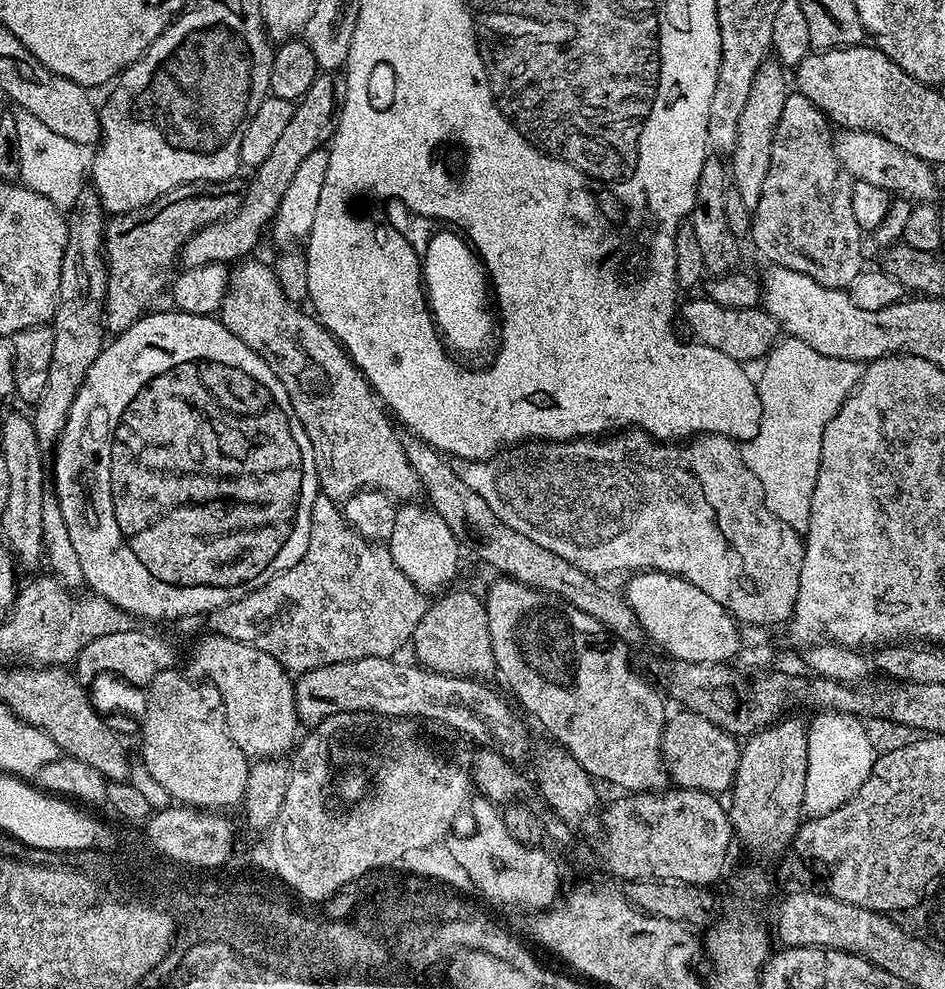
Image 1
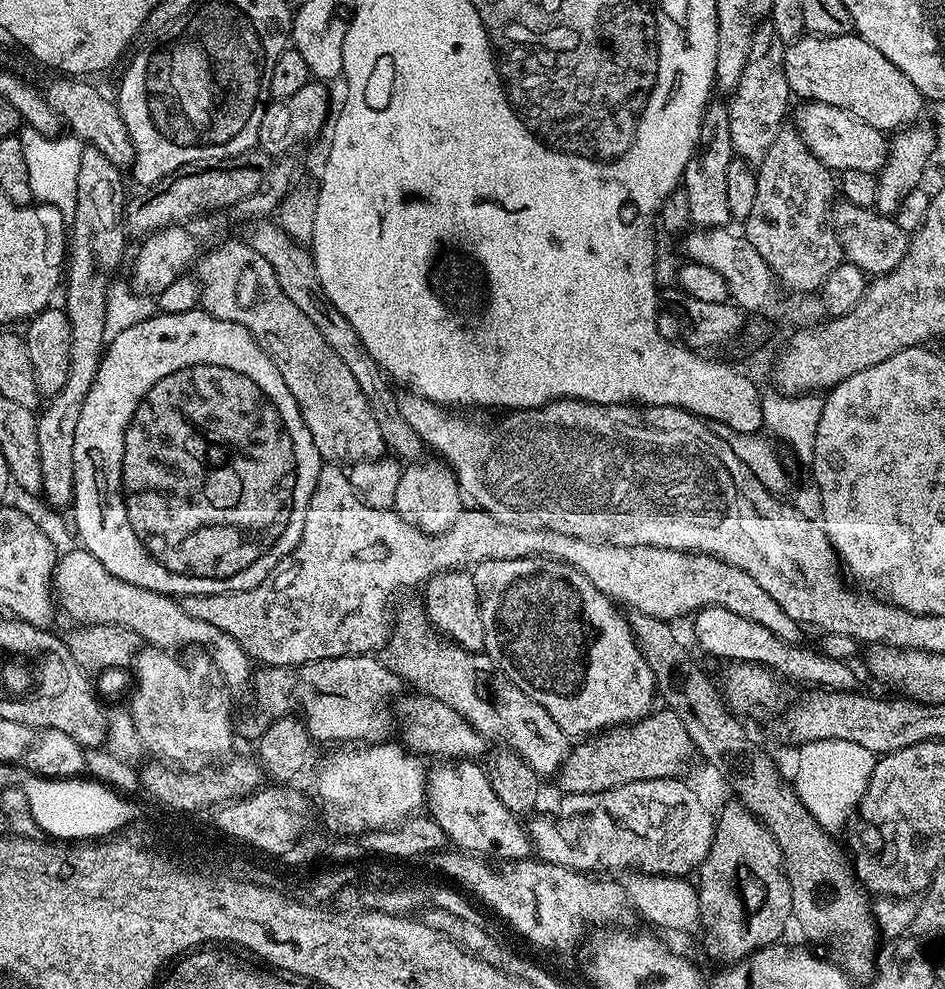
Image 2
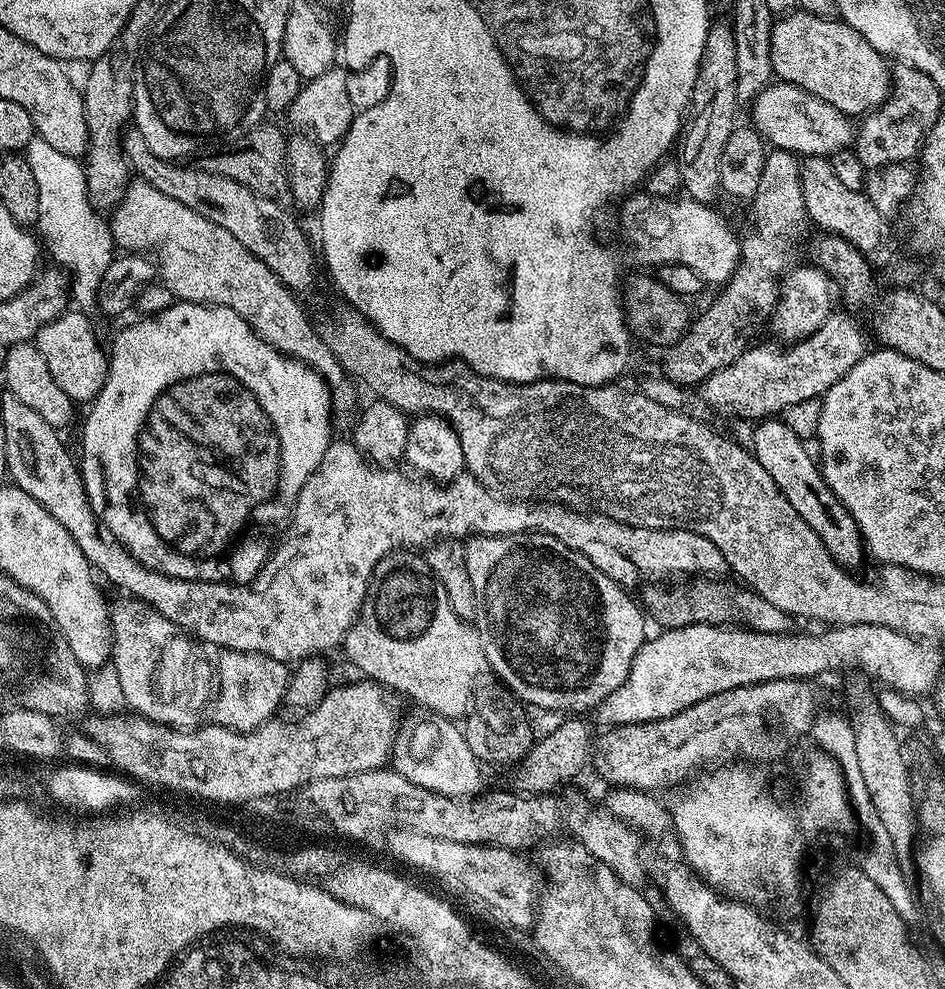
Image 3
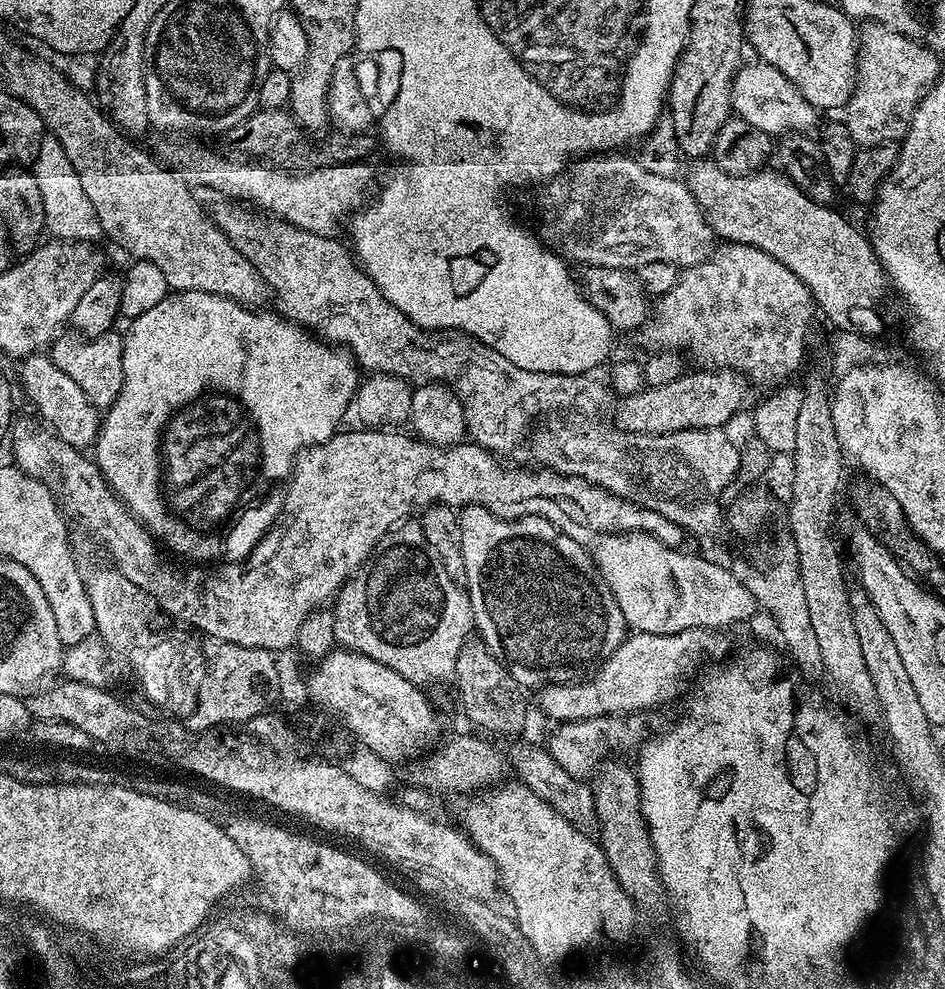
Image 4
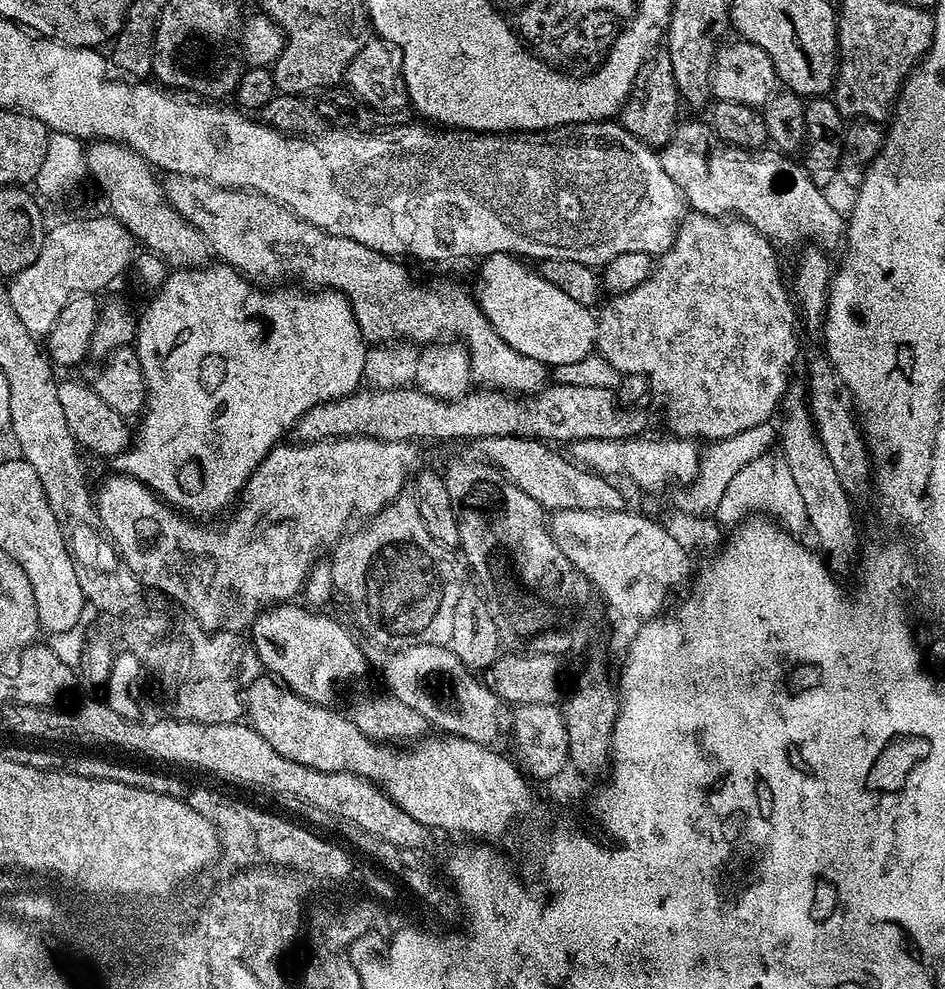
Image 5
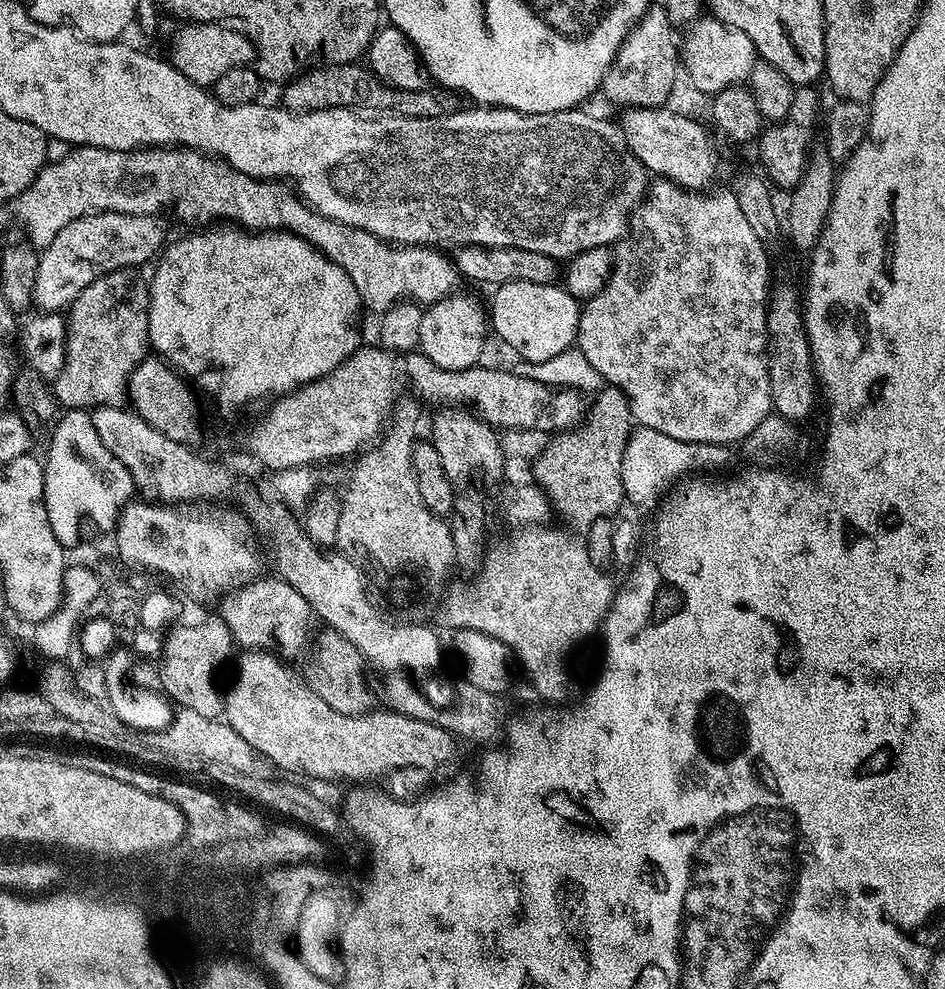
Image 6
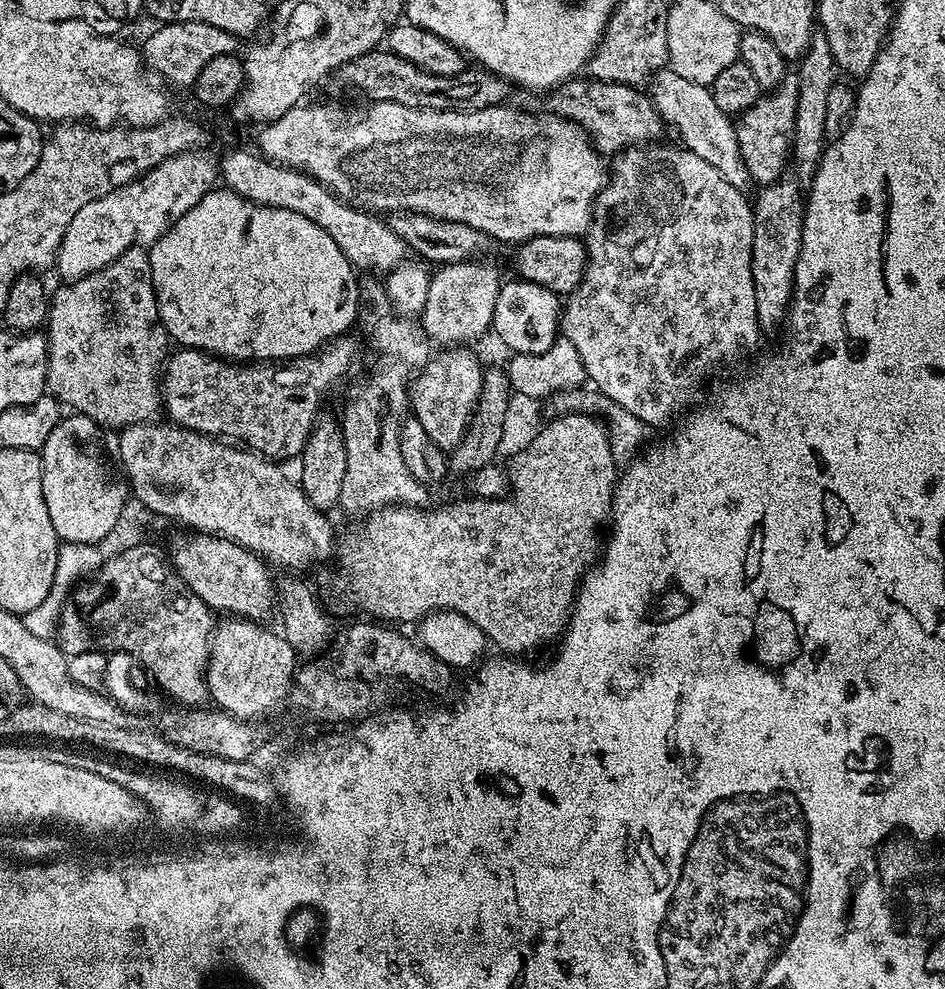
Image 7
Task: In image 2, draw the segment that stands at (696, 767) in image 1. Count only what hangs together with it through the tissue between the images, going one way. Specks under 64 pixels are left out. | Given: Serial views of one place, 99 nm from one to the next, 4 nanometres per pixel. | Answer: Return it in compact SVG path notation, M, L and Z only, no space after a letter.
M664 706L653 711L642 720L627 726L617 726L607 729L599 734L593 735L590 742L580 742L580 744L569 751L568 757L560 767L558 781L560 780L561 793L569 792L605 792L611 788L617 788L623 784L629 784L635 780L657 780L658 778L683 777L683 773L689 770L694 755L692 739L678 714L674 714L672 709Z

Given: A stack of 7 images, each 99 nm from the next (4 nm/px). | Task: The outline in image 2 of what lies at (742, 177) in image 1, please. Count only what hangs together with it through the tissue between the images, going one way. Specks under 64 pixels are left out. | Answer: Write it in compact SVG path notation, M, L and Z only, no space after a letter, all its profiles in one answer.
M763 21L751 38L745 69L727 105L733 153L752 166L759 165L766 151L773 145L774 138L785 123L788 100L792 98L789 83L786 82L785 47L771 21Z

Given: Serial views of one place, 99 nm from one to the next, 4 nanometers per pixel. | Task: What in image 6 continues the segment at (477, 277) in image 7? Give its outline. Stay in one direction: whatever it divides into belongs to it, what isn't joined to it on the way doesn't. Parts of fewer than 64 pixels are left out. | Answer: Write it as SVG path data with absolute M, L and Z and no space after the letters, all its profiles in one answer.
M453 294L443 296L437 304L429 304L422 311L422 326L420 327L419 351L434 366L438 366L447 372L460 372L464 368L475 368L481 363L480 351L484 348L484 335L490 332L490 320L486 315L486 308L479 304L472 296L460 296Z

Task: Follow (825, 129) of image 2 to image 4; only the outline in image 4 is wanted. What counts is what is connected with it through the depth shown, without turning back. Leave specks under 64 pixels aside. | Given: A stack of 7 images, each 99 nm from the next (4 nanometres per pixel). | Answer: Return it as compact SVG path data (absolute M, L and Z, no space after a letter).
M763 62L745 63L737 72L732 83L732 111L742 117L750 126L758 126L758 130L766 130L766 134L779 138L785 134L808 134L816 124L818 109L774 66Z

